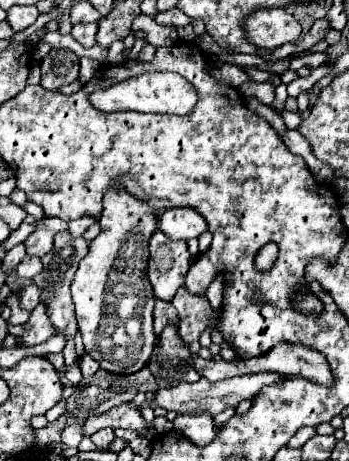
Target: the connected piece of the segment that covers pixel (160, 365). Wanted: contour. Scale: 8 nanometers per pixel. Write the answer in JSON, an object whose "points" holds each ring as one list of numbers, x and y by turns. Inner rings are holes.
{"points":[[166,327,158,337,160,337,158,339,160,353,152,363,148,363,148,369,156,377,160,389,174,387,182,381,186,383,198,381,200,375,192,365,192,355,188,345,178,337,178,327,176,329]]}

